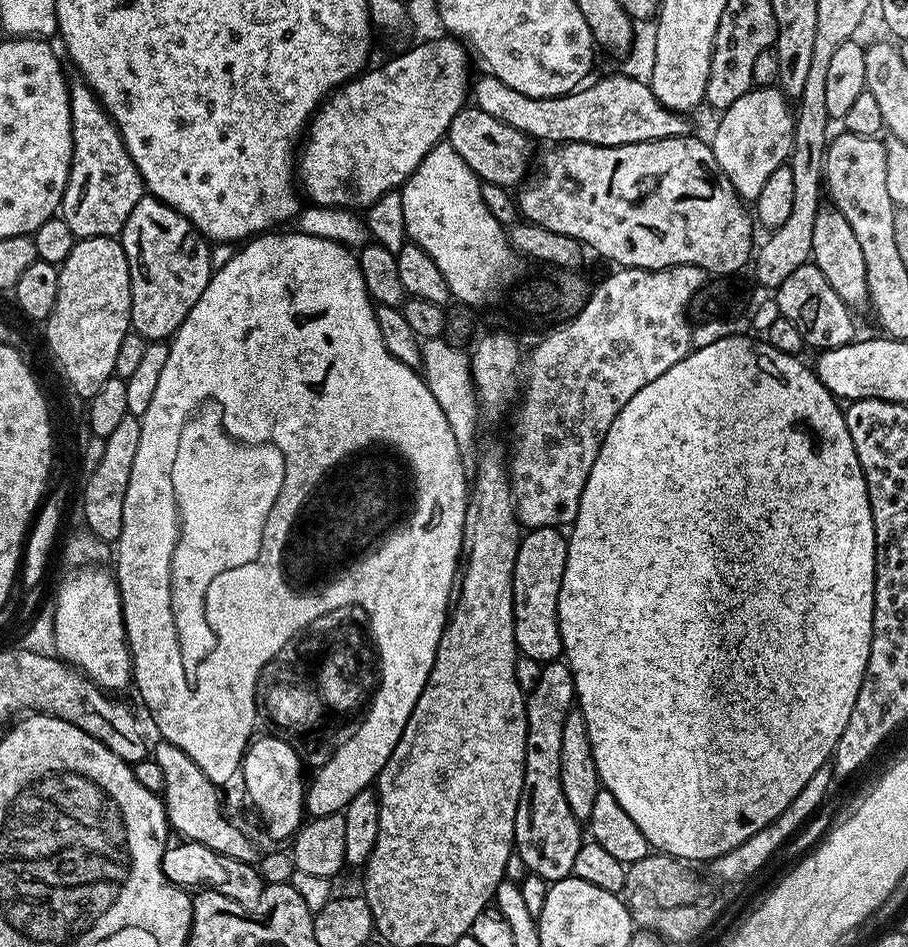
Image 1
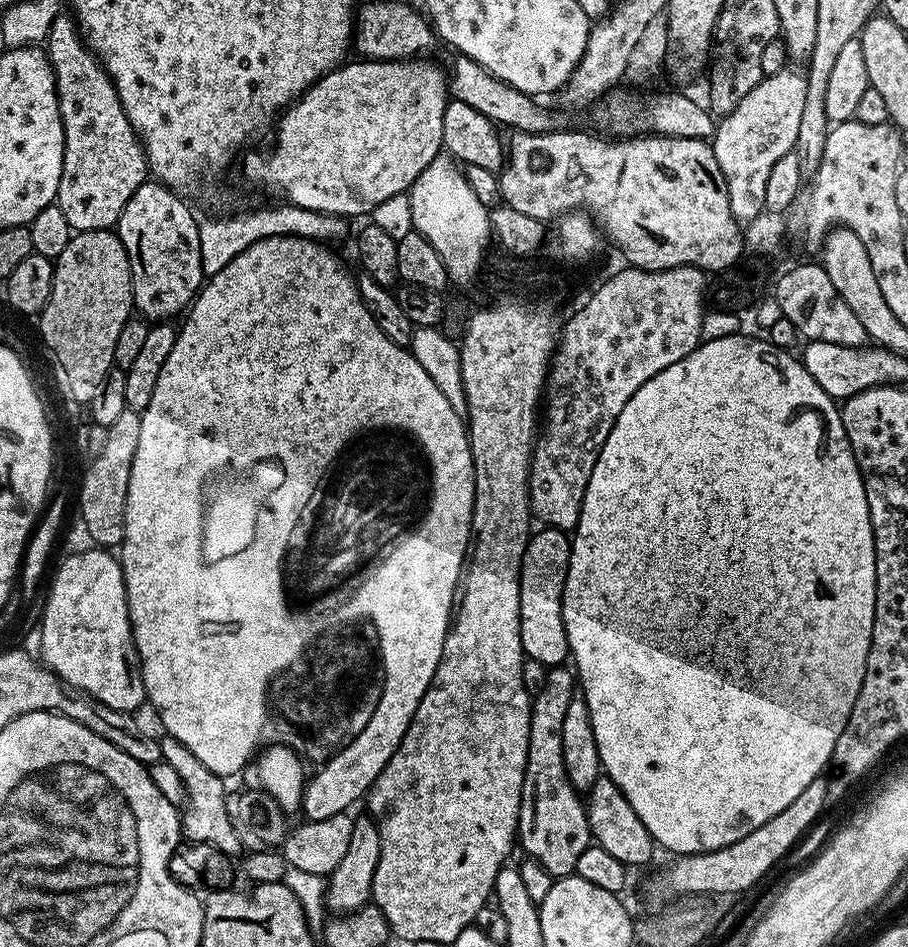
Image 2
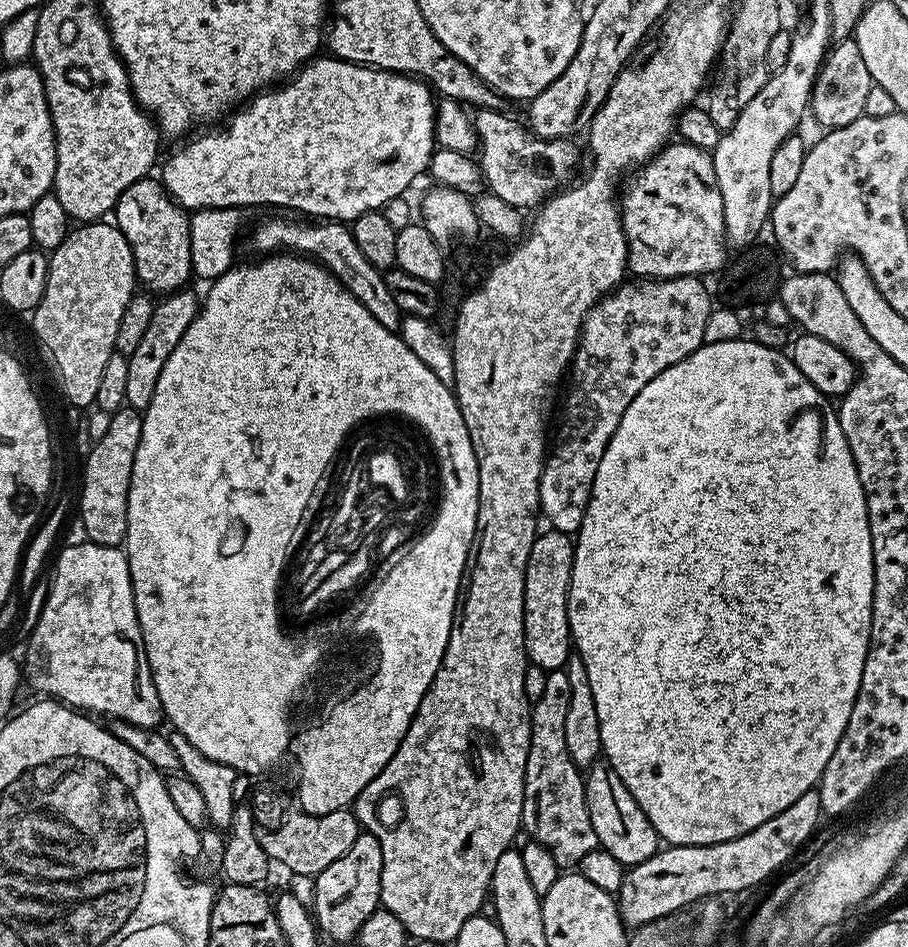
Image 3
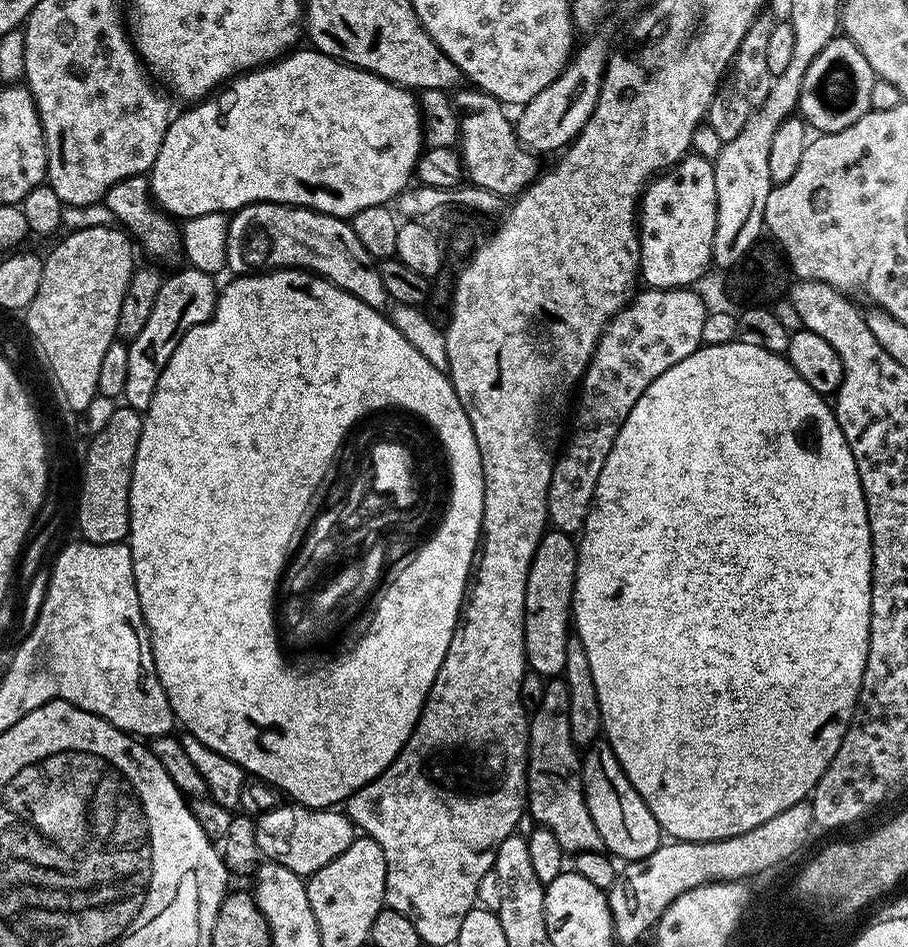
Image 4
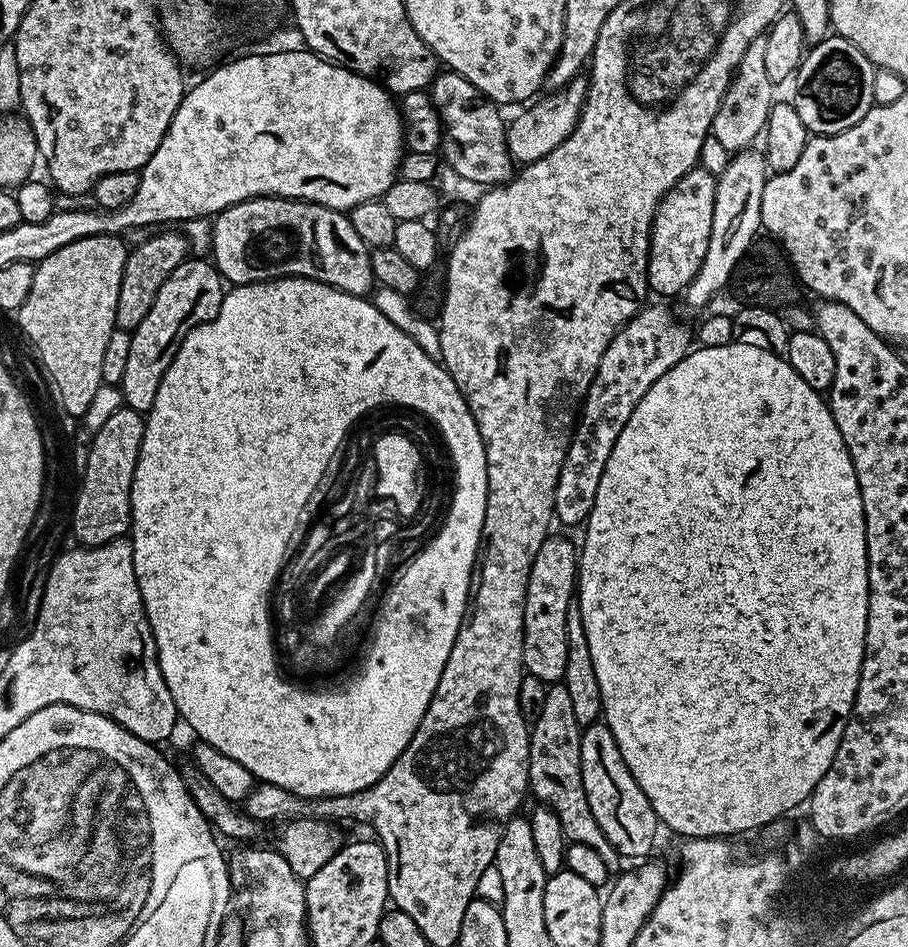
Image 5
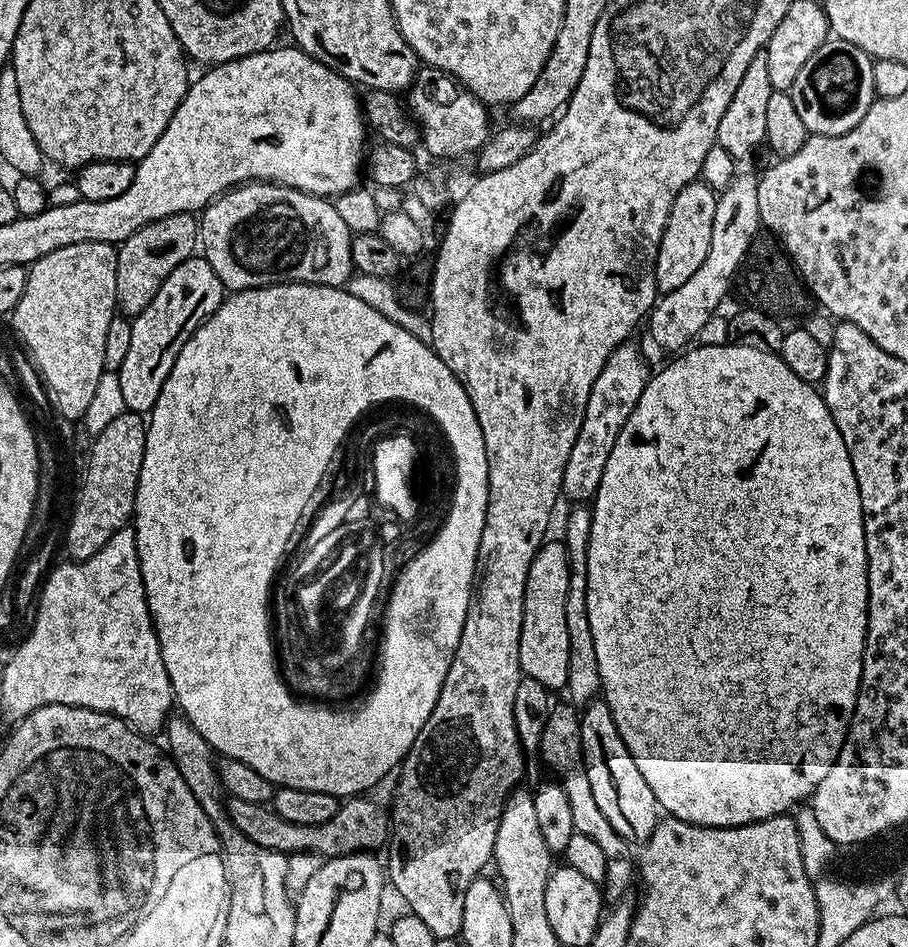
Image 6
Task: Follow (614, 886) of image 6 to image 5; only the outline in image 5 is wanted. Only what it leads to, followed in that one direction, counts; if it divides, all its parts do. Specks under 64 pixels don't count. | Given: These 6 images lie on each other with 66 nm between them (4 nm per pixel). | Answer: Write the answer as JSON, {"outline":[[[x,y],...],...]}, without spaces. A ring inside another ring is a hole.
{"outline":[[[563,682],[548,685],[542,714],[538,714],[538,718],[530,724],[528,786],[531,795],[536,795],[543,807],[558,814],[558,822],[562,822],[564,837],[568,841],[590,846],[590,850],[602,854],[602,862],[606,862],[609,870],[616,870],[621,867],[619,864],[622,863],[622,857],[614,846],[610,846],[606,834],[602,834],[602,826],[598,826],[598,821],[590,810],[590,802],[586,802],[580,765],[581,731],[582,725],[578,718],[574,718],[574,710],[570,707],[570,694],[566,686]]]}

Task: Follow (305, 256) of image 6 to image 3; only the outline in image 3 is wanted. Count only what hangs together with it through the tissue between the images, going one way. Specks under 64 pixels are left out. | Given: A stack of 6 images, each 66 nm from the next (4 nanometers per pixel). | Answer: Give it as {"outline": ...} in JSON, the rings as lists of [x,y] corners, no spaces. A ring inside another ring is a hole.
{"outline":[[[264,220],[256,228],[252,236],[252,244],[260,251],[260,254],[284,254],[292,253],[298,256],[315,258],[323,264],[341,286],[382,322],[382,326],[396,330],[400,327],[402,313],[398,302],[394,302],[394,294],[390,294],[390,286],[386,286],[384,272],[375,268],[370,262],[366,262],[366,254],[358,250],[358,242],[354,242],[351,227],[340,222],[305,222],[300,220]]]}

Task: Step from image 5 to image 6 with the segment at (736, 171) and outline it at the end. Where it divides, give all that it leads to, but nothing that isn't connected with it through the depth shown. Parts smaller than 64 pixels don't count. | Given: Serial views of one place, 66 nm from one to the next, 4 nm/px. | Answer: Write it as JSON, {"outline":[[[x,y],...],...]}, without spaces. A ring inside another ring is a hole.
{"outline":[[[737,174],[728,183],[728,187],[719,193],[714,210],[714,234],[710,234],[710,250],[706,250],[702,266],[698,266],[698,271],[690,277],[690,282],[682,282],[678,290],[663,293],[647,317],[648,332],[658,347],[665,348],[671,354],[687,349],[699,337],[702,326],[706,326],[706,322],[710,322],[710,318],[721,311],[720,303],[727,298],[728,292],[730,296],[736,271],[744,261],[752,239],[762,228],[756,181],[755,175]]]}

